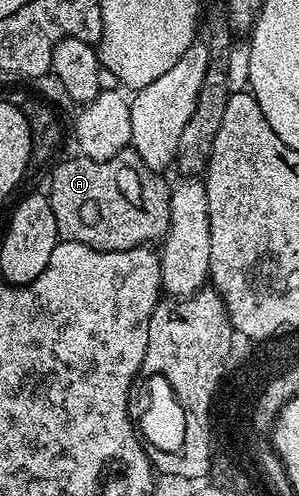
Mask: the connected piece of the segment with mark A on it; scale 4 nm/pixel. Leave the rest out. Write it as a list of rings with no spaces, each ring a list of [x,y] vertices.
[[[133,150],[118,152],[113,158],[104,160],[90,160],[87,156],[75,154],[72,160],[57,164],[50,169],[49,199],[63,240],[72,240],[95,252],[120,252],[150,245],[150,240],[162,241],[166,236],[169,226],[167,209],[147,205],[143,197],[144,173],[139,155]]]

